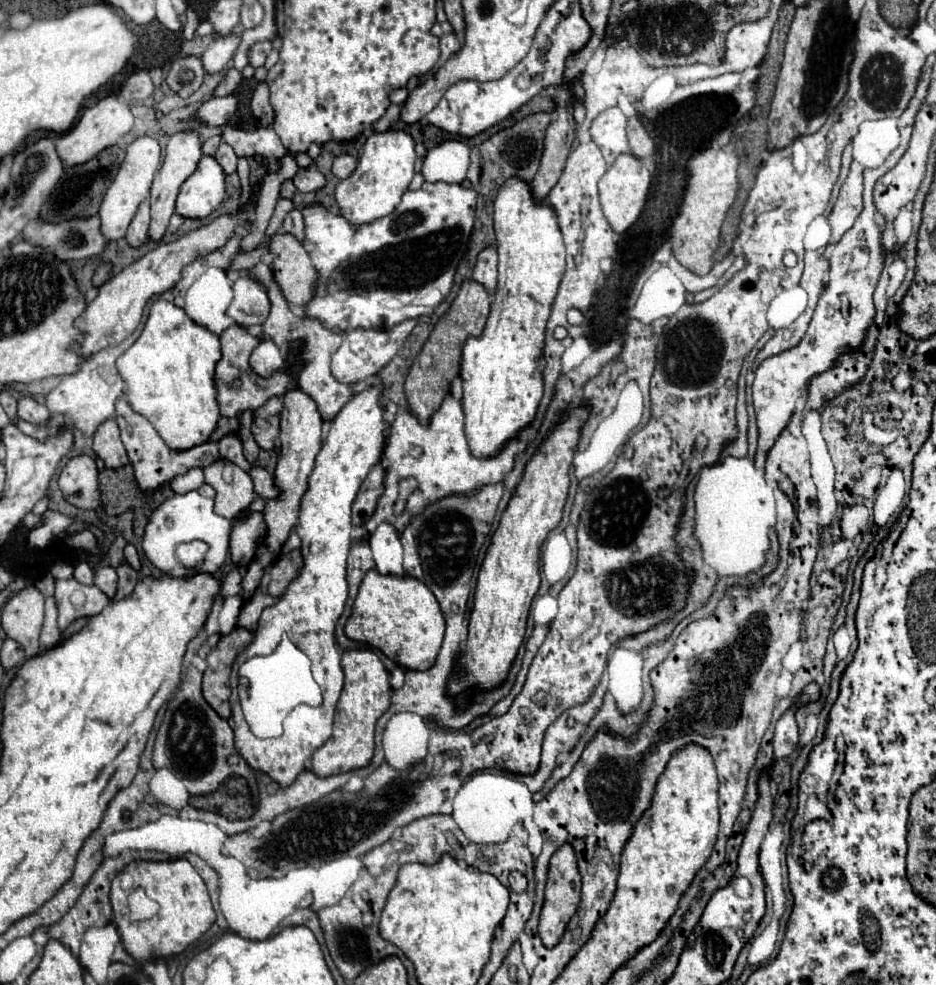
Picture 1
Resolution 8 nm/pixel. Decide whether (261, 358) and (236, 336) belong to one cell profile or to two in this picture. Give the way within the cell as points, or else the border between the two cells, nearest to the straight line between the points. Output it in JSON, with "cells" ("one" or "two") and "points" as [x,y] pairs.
{"cells":"two","points":[[263,338],[251,354],[251,368],[259,376],[271,378],[273,374],[276,374],[279,370],[284,370],[287,366]]}

